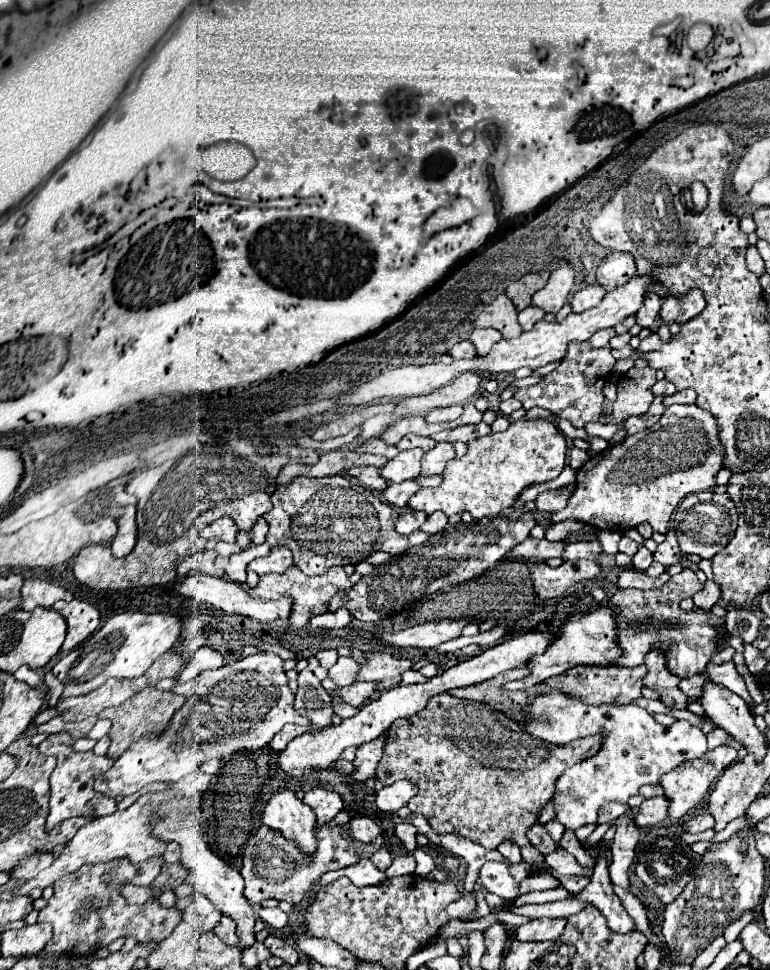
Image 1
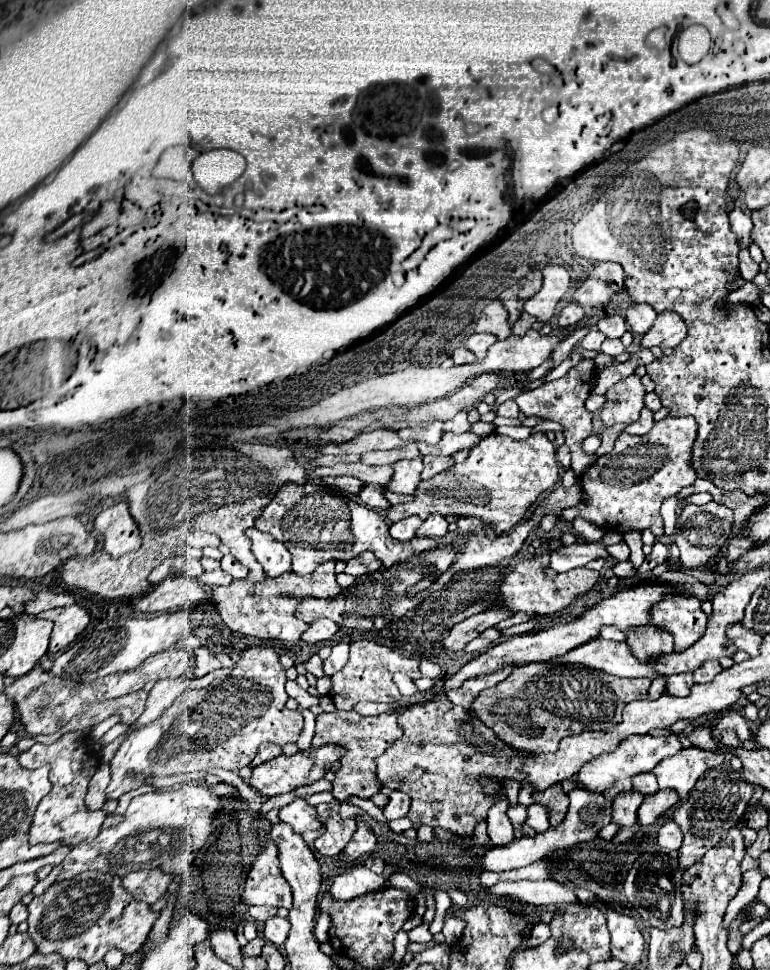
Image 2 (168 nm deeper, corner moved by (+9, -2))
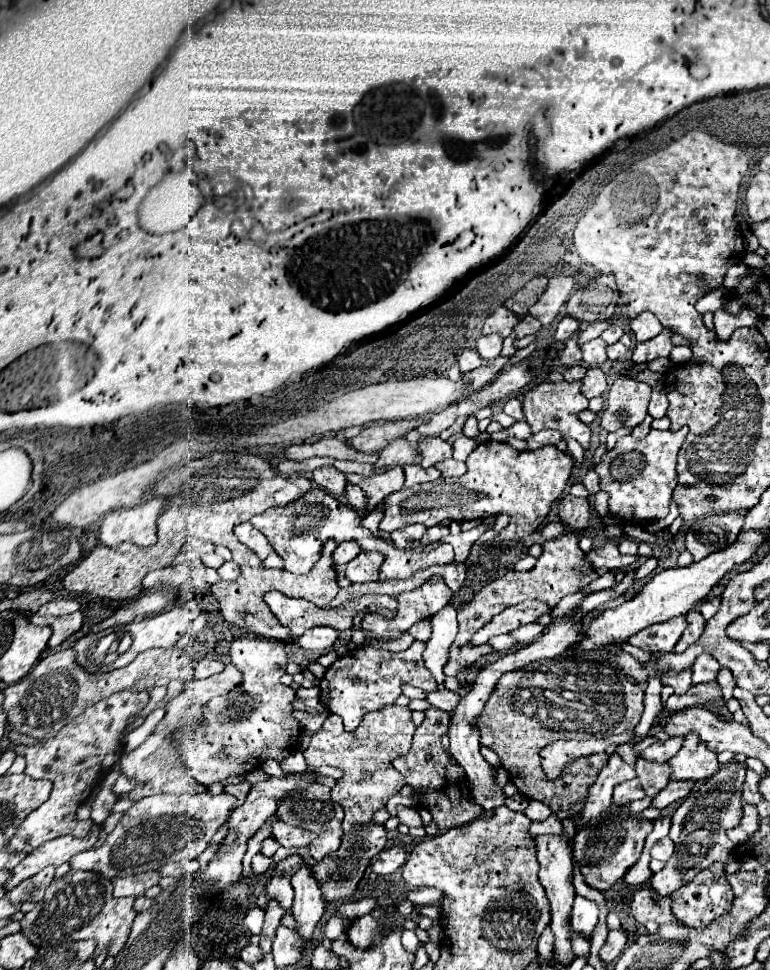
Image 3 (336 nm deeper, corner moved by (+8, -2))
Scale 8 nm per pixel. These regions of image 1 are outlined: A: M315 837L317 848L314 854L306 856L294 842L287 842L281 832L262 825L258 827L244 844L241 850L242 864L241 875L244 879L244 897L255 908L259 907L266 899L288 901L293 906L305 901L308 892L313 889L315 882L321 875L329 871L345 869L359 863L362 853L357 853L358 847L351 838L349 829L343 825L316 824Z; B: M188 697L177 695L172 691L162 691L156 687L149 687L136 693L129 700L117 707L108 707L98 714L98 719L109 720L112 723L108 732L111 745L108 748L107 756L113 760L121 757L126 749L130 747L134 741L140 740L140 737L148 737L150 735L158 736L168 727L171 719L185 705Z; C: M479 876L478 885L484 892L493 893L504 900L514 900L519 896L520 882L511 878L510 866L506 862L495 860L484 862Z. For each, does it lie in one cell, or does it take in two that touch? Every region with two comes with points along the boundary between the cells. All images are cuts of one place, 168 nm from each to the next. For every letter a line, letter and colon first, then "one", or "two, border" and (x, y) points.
A: one
B: one
C: one

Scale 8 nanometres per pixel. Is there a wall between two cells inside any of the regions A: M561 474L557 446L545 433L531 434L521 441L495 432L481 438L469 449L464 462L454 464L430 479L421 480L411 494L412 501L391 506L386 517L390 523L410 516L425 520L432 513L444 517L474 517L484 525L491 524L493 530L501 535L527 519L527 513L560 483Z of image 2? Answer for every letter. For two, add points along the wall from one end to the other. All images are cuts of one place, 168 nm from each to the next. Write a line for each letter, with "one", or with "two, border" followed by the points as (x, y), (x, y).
A: one

